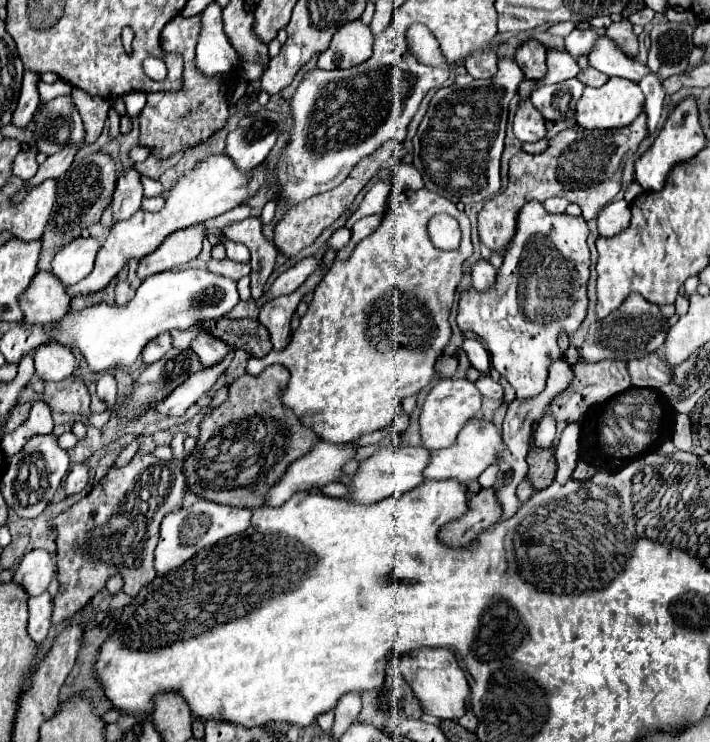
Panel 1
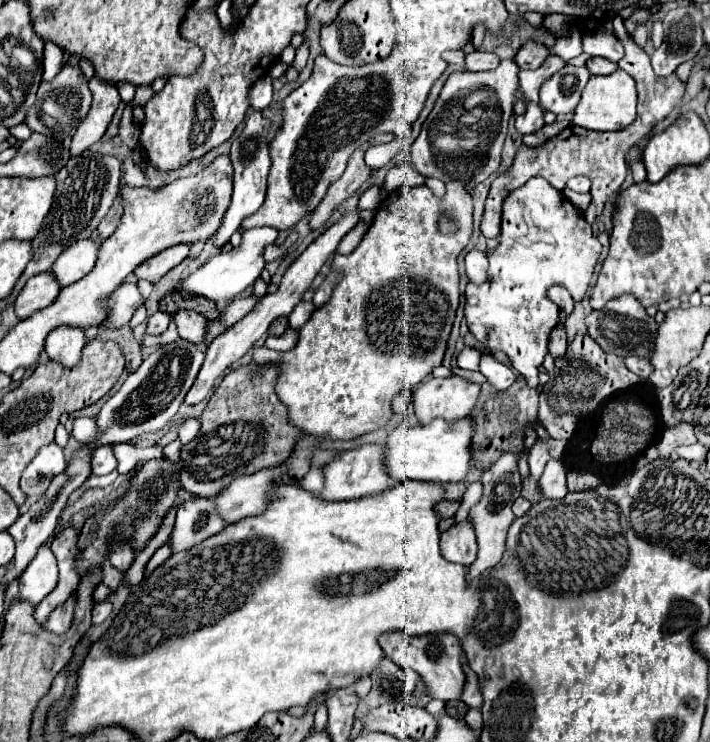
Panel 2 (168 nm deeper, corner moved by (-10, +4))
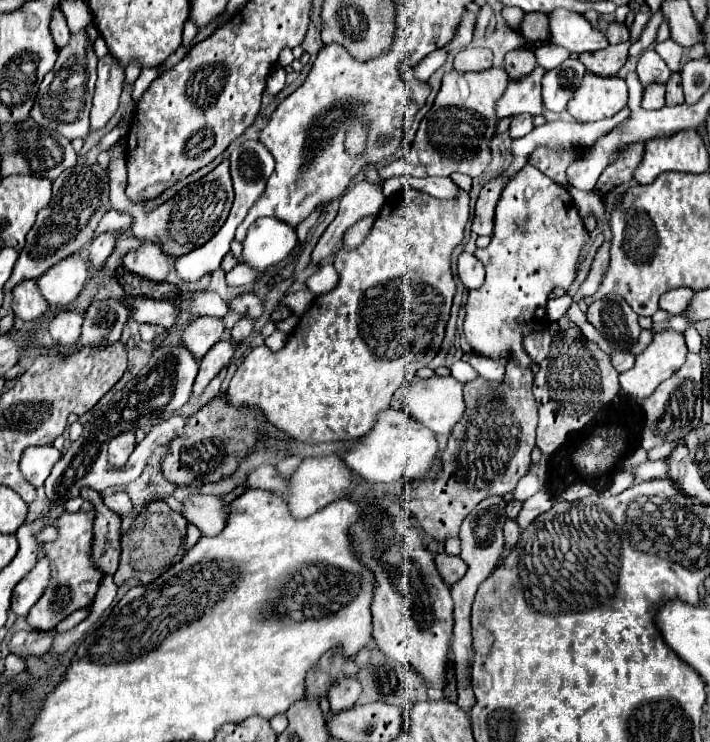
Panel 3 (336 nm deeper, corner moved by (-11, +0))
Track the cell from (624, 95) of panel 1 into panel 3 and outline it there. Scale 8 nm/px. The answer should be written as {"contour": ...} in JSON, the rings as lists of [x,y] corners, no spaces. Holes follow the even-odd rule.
{"contour":[[[585,73],[579,89],[567,103],[567,111],[577,121],[599,121],[613,117],[627,105],[627,85],[619,77],[599,77]]]}

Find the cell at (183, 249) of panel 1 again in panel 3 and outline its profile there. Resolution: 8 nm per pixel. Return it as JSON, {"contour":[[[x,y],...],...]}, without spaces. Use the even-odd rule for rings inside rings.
{"contour":[[[143,241],[137,251],[129,251],[123,257],[123,267],[127,267],[127,271],[143,277],[143,279],[151,279],[151,281],[165,281],[171,265],[169,265],[169,257],[161,251],[159,245],[151,243],[151,241]]]}

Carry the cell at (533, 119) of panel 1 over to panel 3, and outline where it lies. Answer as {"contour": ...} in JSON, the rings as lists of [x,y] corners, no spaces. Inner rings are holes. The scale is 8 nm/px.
{"contour":[[[521,113],[521,115],[513,115],[513,117],[511,117],[511,125],[509,125],[509,135],[511,135],[511,139],[523,137],[523,135],[527,135],[531,129],[533,129],[531,115]]]}

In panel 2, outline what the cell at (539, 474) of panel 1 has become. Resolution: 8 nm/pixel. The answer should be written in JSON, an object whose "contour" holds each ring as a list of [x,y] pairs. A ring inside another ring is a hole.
{"contour":[[[526,477],[522,483],[522,497],[530,499],[532,503],[538,503],[542,499],[542,489],[534,477]]]}

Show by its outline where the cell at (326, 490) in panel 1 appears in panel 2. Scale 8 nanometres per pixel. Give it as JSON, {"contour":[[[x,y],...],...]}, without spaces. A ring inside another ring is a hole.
{"contour":[[[316,465],[310,467],[310,471],[306,473],[306,477],[302,477],[298,481],[298,485],[304,487],[304,489],[310,489],[314,493],[320,493],[324,489],[324,473],[322,473],[322,469],[316,467]]]}

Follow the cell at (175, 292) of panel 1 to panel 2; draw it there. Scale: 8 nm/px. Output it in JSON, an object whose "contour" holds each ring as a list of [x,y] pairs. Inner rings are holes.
{"contour":[[[256,227],[256,229],[244,231],[240,247],[232,249],[230,253],[220,253],[220,255],[212,257],[198,271],[194,271],[190,277],[186,277],[184,281],[180,281],[174,287],[174,293],[182,295],[182,297],[204,297],[204,299],[210,299],[214,303],[218,303],[218,301],[226,301],[226,303],[234,301],[248,287],[252,287],[254,281],[260,277],[260,271],[264,269],[262,249],[266,245],[274,243],[276,237],[278,237],[278,231],[274,227]]]}

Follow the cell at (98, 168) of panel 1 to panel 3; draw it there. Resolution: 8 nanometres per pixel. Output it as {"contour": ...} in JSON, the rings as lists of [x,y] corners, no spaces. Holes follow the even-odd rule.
{"contour":[[[81,161],[73,169],[67,169],[67,173],[61,173],[61,177],[53,181],[51,203],[39,211],[35,225],[27,233],[27,243],[19,253],[13,275],[5,285],[5,293],[11,293],[11,289],[25,279],[41,277],[61,259],[81,251],[95,237],[97,223],[109,209],[107,171],[103,171],[99,165],[85,165]]]}

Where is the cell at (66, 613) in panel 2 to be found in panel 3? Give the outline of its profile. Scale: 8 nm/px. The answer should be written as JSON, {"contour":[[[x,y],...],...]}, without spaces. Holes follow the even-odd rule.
{"contour":[[[17,631],[13,633],[11,641],[9,641],[9,653],[15,653],[19,657],[29,657],[29,655],[43,655],[53,639],[55,639],[55,631],[47,631],[47,633],[39,633],[39,631]]]}

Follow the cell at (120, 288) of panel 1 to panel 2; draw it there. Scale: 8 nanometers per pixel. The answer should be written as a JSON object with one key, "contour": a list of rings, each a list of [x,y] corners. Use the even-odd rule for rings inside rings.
{"contour":[[[122,283],[118,291],[114,291],[114,297],[110,301],[110,313],[104,325],[110,325],[110,327],[126,325],[142,303],[144,303],[144,297],[140,295],[136,283]]]}

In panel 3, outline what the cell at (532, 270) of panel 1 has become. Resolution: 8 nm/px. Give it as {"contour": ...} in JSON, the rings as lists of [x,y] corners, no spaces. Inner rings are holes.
{"contour":[[[525,165],[521,171],[517,171],[515,177],[507,181],[499,197],[491,243],[483,249],[475,249],[475,257],[485,267],[485,283],[479,289],[469,291],[467,303],[465,303],[463,327],[465,327],[465,337],[473,347],[473,351],[483,353],[487,357],[499,357],[499,359],[509,359],[511,355],[521,367],[527,367],[529,357],[523,353],[523,337],[525,333],[537,331],[543,325],[547,325],[547,311],[545,311],[547,297],[555,287],[563,287],[565,291],[569,291],[577,275],[579,251],[587,239],[589,239],[589,233],[567,189],[563,189],[559,183],[543,175],[533,165]],[[519,217],[525,217],[525,231],[519,231],[515,223]]]}

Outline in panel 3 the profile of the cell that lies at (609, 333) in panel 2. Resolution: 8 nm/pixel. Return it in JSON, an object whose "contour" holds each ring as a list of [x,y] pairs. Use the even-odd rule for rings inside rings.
{"contour":[[[607,295],[591,303],[587,307],[587,321],[605,335],[615,351],[629,351],[641,333],[635,311],[619,295]]]}

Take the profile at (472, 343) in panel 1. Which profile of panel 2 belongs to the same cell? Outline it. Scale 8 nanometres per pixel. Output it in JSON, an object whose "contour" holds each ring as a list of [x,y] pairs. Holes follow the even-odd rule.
{"contour":[[[464,347],[458,355],[458,365],[462,369],[468,369],[468,371],[478,371],[478,365],[480,365],[480,357],[482,353],[474,347]]]}

